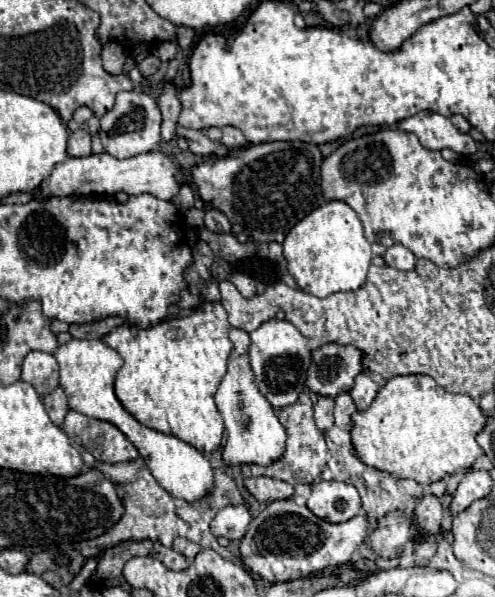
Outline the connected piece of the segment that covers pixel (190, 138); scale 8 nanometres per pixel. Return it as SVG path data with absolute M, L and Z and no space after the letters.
M177 124L176 135L184 137L188 141L188 147L196 155L226 155L226 147L220 143L212 143L204 131L192 131Z

